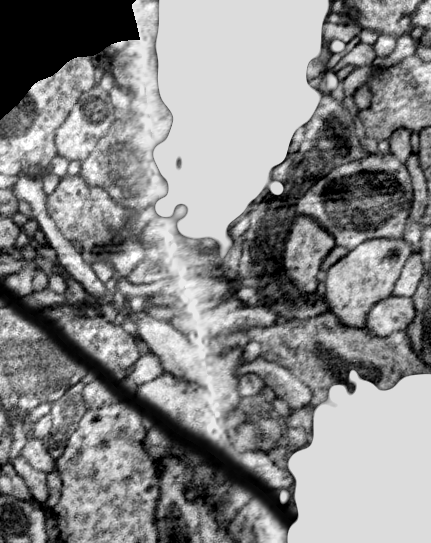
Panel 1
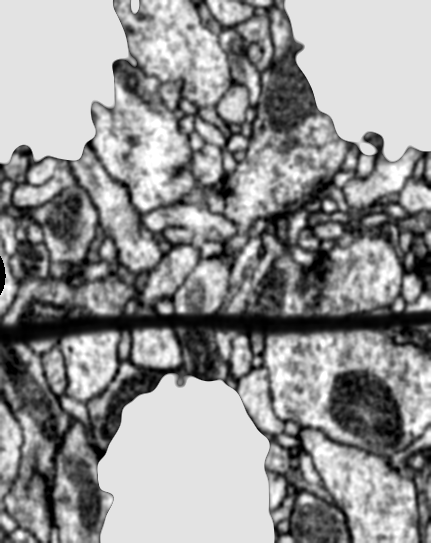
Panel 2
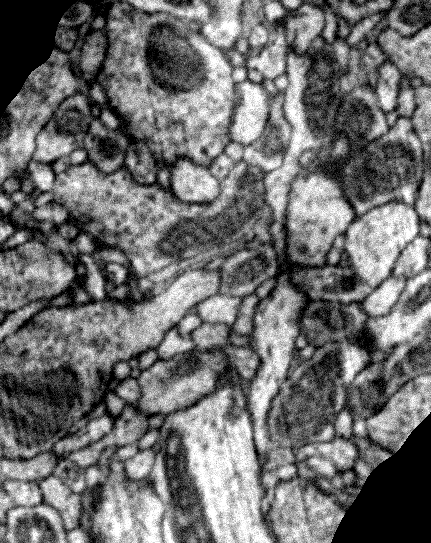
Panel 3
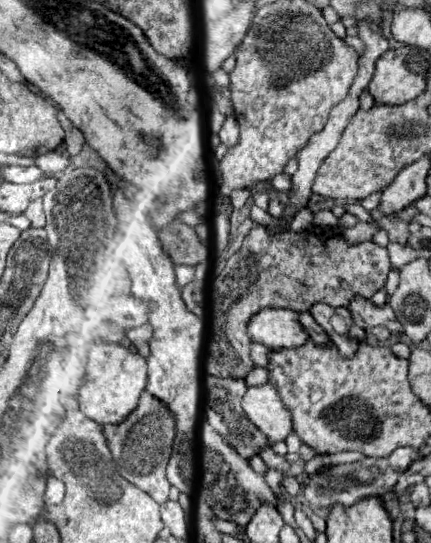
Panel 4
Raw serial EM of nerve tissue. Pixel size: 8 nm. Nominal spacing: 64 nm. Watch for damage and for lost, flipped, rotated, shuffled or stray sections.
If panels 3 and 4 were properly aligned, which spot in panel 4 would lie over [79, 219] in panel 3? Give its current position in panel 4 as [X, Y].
[342, 234]

